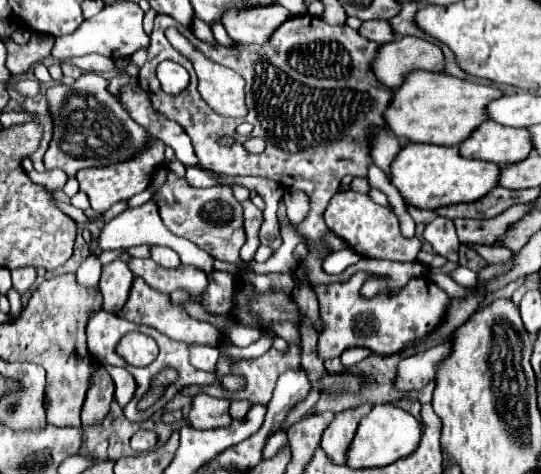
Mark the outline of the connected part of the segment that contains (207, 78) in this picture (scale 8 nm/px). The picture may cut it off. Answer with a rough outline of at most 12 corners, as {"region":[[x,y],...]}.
{"region":[[176,27],[166,31],[188,57],[208,105],[244,117],[244,79],[202,55]]}

